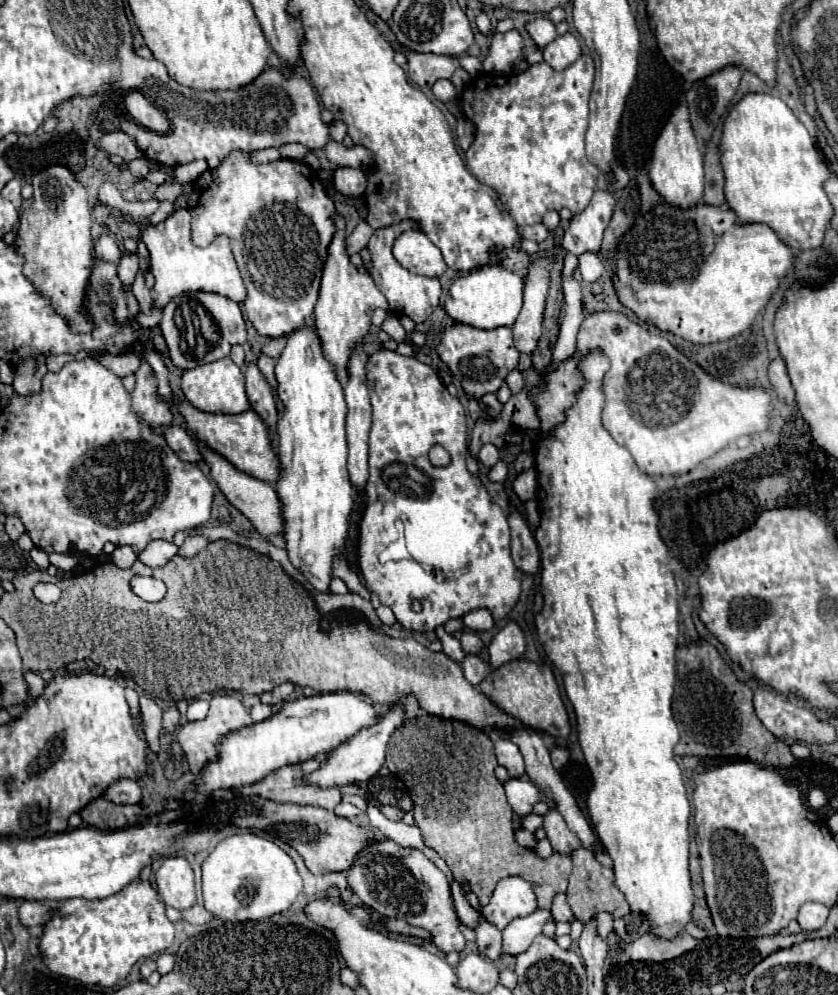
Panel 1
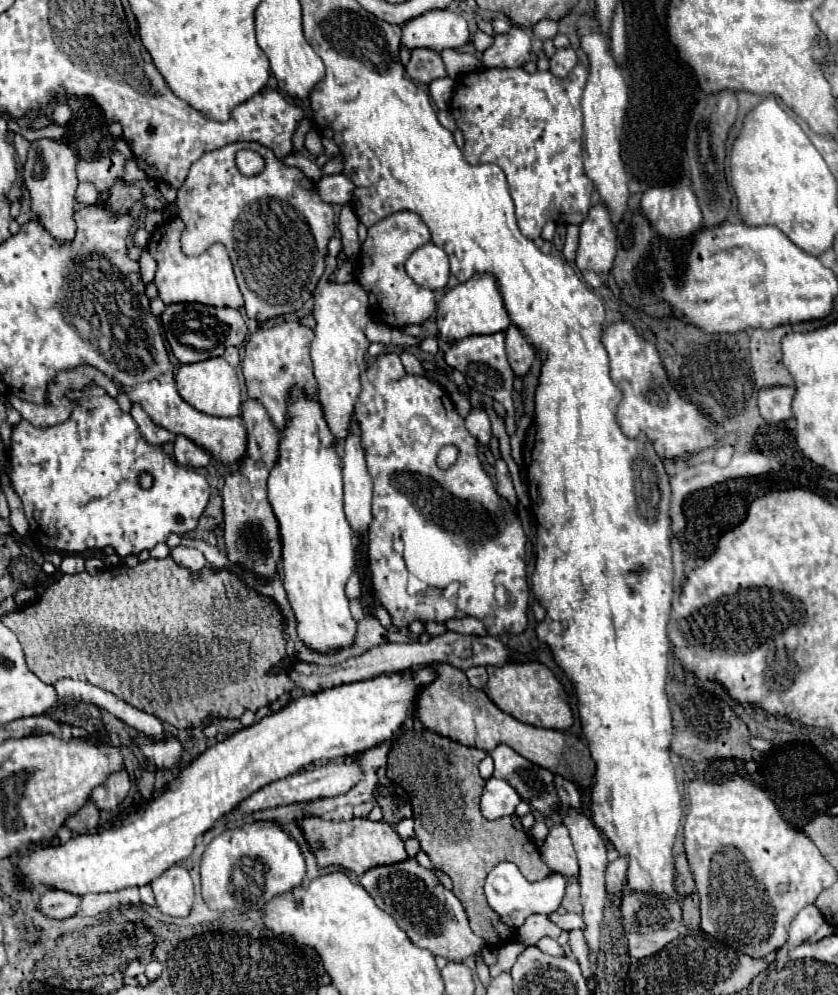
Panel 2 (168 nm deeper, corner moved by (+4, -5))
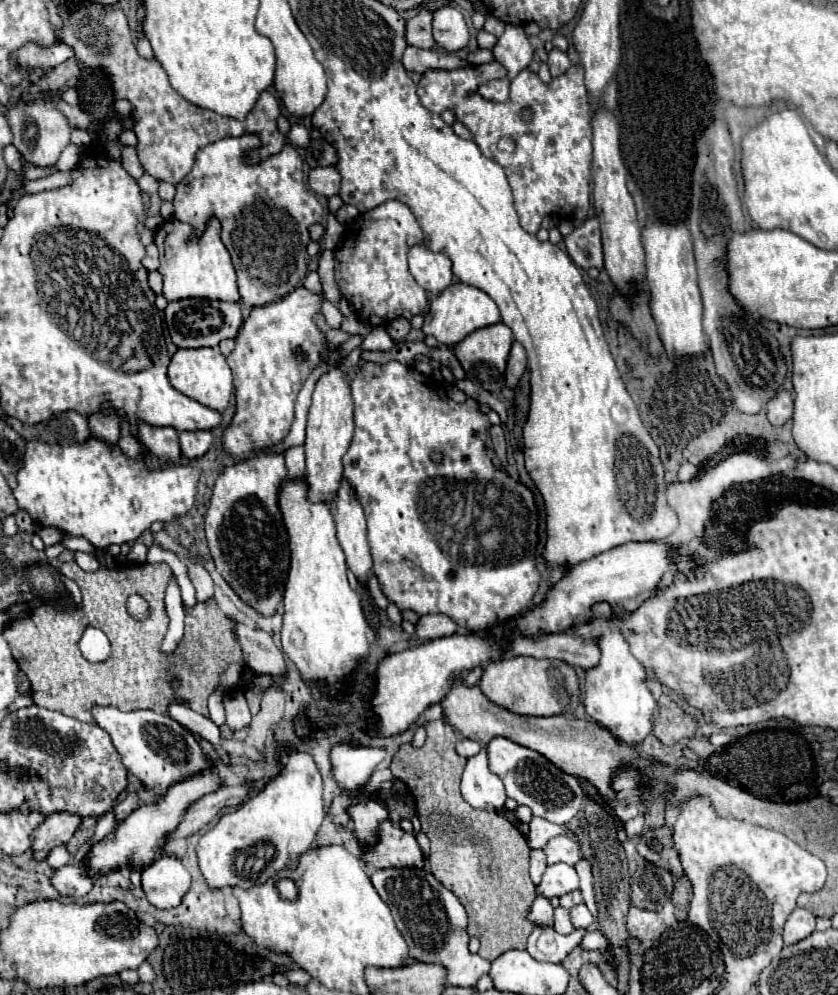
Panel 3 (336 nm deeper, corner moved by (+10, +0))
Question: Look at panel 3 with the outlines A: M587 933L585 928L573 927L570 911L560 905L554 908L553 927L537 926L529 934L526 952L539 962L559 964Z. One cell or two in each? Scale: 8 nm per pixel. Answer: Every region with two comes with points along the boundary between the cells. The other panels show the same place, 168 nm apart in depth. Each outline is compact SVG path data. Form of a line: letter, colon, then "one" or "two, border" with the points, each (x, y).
A: two, border (551, 927), (563, 934), (568, 934), (575, 929)

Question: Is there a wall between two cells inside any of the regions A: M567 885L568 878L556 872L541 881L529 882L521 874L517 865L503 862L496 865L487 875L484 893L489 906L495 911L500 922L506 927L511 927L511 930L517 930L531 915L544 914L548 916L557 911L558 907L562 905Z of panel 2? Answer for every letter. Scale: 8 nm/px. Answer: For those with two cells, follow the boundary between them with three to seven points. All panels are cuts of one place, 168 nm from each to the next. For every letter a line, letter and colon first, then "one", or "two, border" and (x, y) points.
A: one

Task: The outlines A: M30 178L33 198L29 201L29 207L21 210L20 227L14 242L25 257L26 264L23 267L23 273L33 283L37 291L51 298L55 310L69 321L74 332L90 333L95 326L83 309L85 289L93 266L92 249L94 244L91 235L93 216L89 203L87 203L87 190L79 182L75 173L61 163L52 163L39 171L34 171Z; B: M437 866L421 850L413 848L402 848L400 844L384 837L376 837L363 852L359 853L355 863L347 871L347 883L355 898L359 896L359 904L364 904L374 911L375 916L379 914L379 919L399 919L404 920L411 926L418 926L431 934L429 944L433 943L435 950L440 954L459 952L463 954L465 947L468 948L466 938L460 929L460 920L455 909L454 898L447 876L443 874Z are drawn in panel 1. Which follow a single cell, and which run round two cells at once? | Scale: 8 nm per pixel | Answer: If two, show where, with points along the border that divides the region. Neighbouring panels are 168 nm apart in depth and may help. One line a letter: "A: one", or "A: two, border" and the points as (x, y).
A: one
B: one

